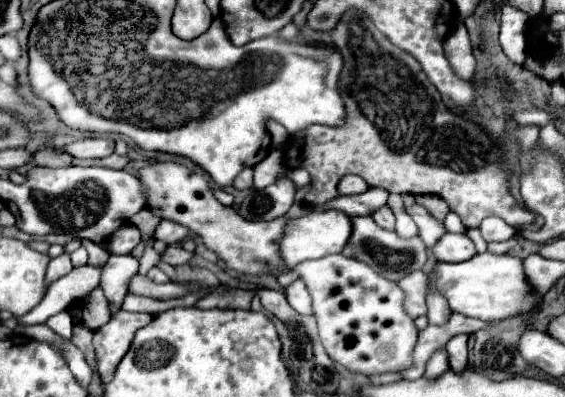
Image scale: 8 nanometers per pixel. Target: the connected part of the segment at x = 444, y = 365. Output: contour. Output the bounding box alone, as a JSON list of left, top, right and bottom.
[426,349,448,379]

